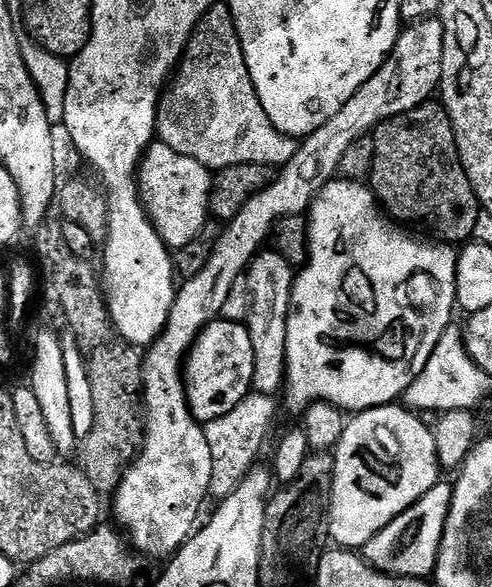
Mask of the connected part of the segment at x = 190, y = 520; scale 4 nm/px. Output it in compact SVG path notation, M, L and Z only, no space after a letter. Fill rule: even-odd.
M441 19L416 20L407 23L398 35L398 41L394 47L394 55L389 56L340 106L340 114L320 130L316 130L310 136L301 141L298 150L287 164L281 165L282 172L273 177L260 194L256 194L223 227L222 236L216 242L212 258L208 258L208 266L196 274L196 278L182 280L174 297L174 305L168 314L168 322L157 340L145 349L142 361L142 398L144 401L144 439L142 450L134 457L129 468L122 476L118 484L117 492L113 493L114 512L118 515L117 523L124 529L129 541L147 558L153 556L166 556L170 558L178 549L194 535L196 525L199 523L198 515L202 512L202 503L210 496L210 483L212 482L212 449L208 446L205 427L190 413L190 403L186 397L186 381L184 379L184 365L190 354L191 348L198 341L198 336L214 320L219 319L224 310L224 304L229 301L229 294L236 280L249 269L251 262L259 252L263 251L262 244L271 239L272 233L278 227L278 223L289 216L301 216L309 213L314 199L322 193L322 188L339 175L344 154L348 154L348 146L352 142L367 139L379 124L386 120L396 118L416 106L427 103L430 96L439 91L442 82L442 63L444 62L444 26Z

